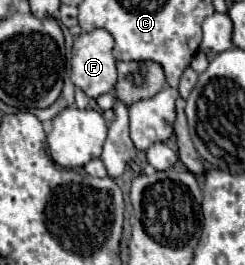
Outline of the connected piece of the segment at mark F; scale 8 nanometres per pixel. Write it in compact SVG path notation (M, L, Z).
M93 29L75 39L71 81L93 99L113 91L117 83L115 57L111 53L113 43L113 37L105 29Z

